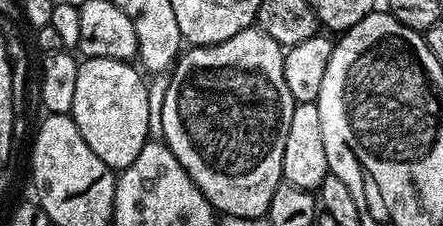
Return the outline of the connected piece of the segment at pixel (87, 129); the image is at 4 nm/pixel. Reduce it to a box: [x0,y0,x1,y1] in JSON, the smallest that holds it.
[69,58,152,170]

